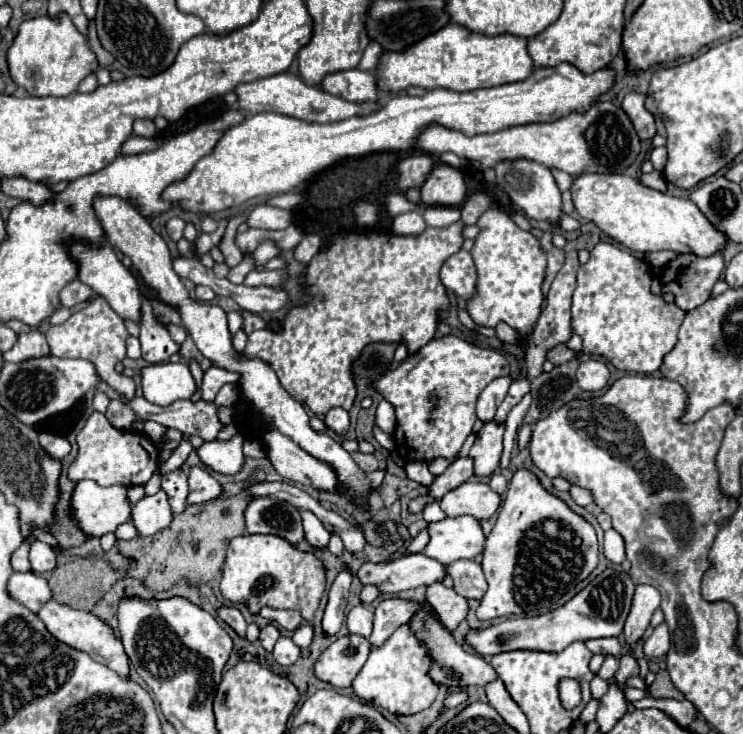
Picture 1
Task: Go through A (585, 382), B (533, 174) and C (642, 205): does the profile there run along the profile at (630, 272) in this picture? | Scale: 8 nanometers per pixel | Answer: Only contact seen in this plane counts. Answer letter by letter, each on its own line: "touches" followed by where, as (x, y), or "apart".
A: touches (599, 358)
B: apart
C: touches (619, 244)

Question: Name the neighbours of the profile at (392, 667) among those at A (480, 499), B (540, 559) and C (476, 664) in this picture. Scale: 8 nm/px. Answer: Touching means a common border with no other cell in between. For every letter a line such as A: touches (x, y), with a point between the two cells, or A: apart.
A: apart
B: apart
C: touches (428, 653)

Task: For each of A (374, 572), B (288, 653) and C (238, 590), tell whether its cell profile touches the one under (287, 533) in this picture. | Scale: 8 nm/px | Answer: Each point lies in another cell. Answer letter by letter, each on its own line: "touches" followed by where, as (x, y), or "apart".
A: apart
B: apart
C: touches (273, 534)

